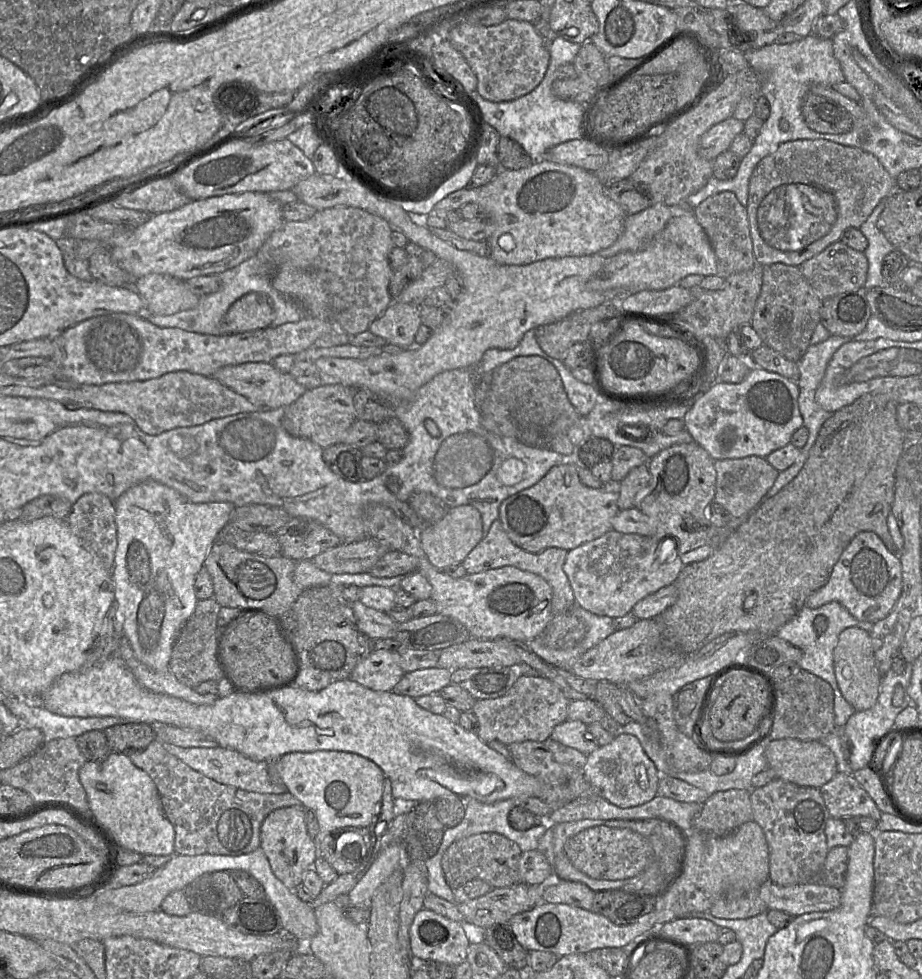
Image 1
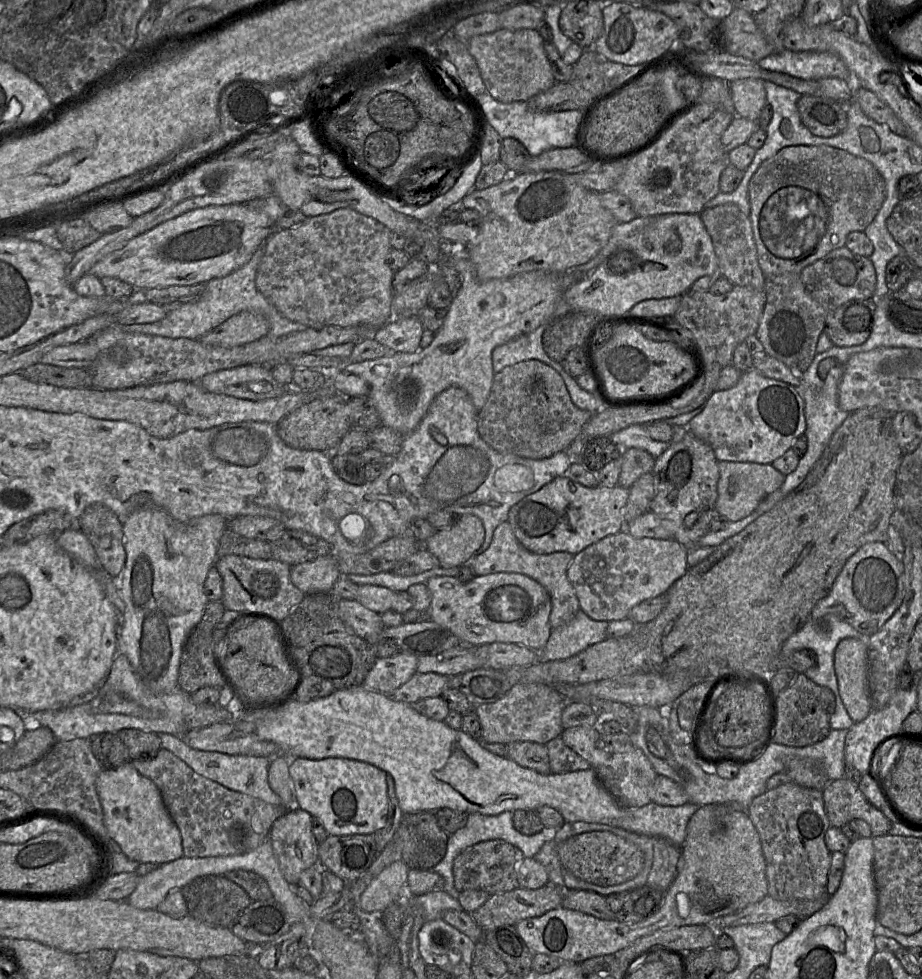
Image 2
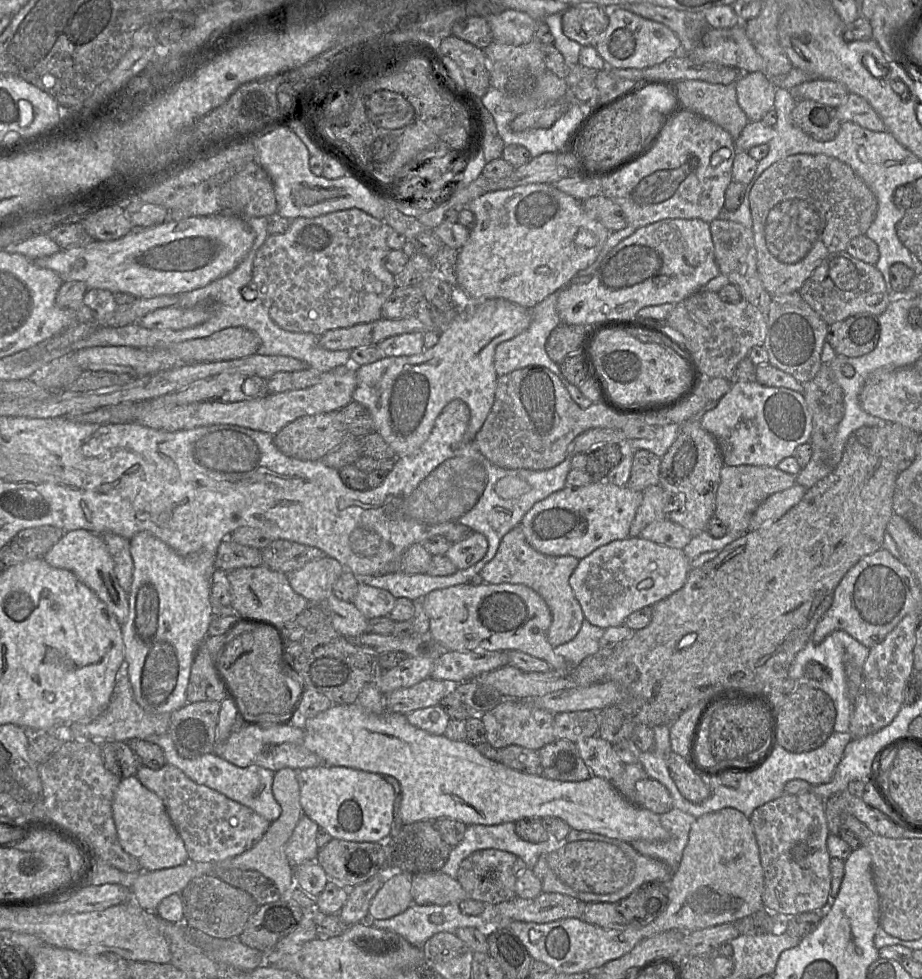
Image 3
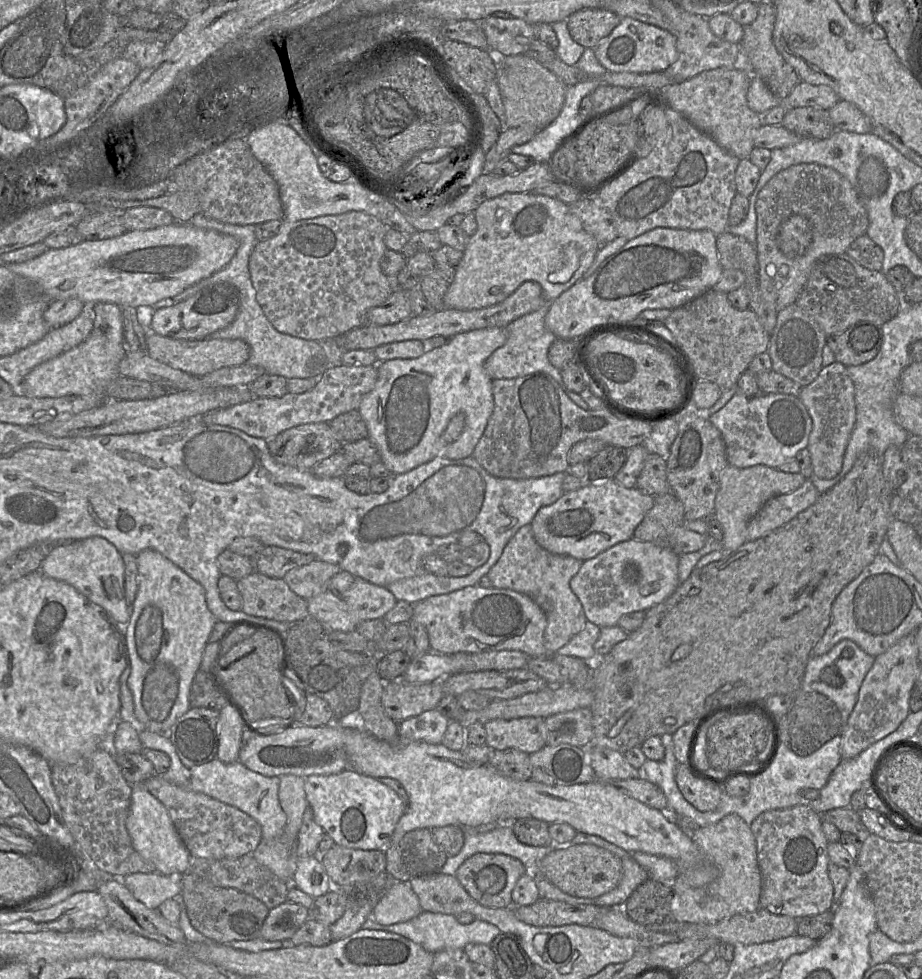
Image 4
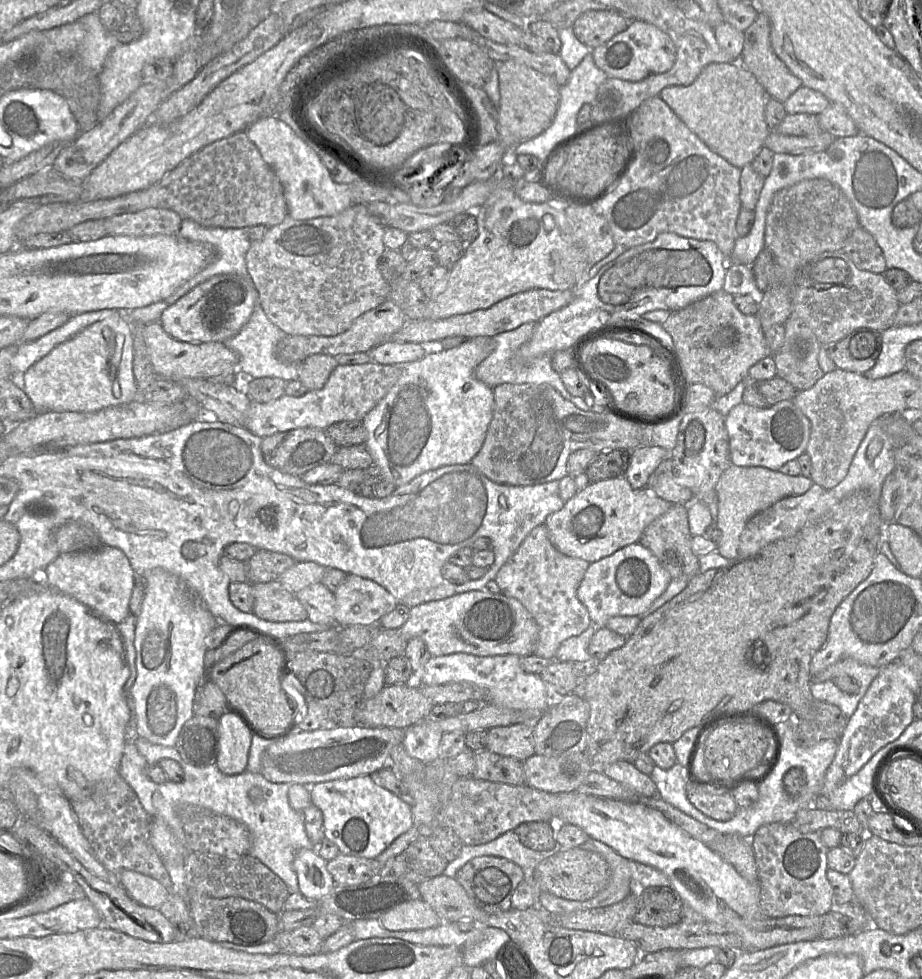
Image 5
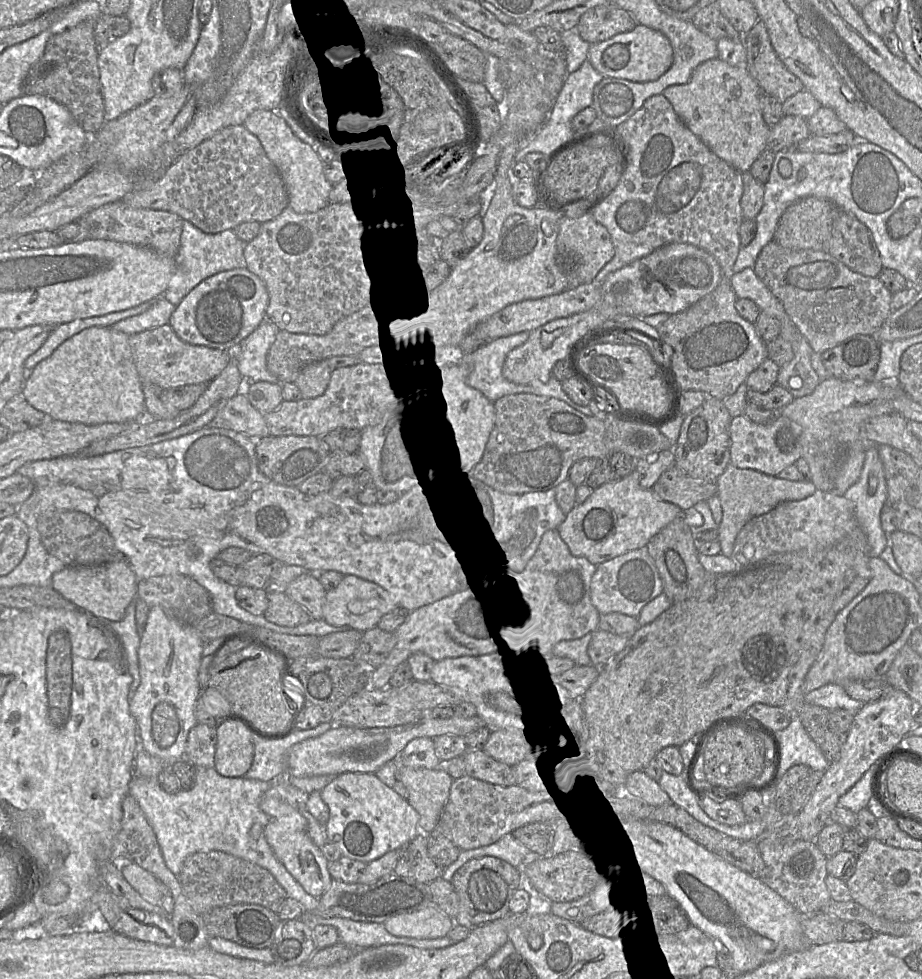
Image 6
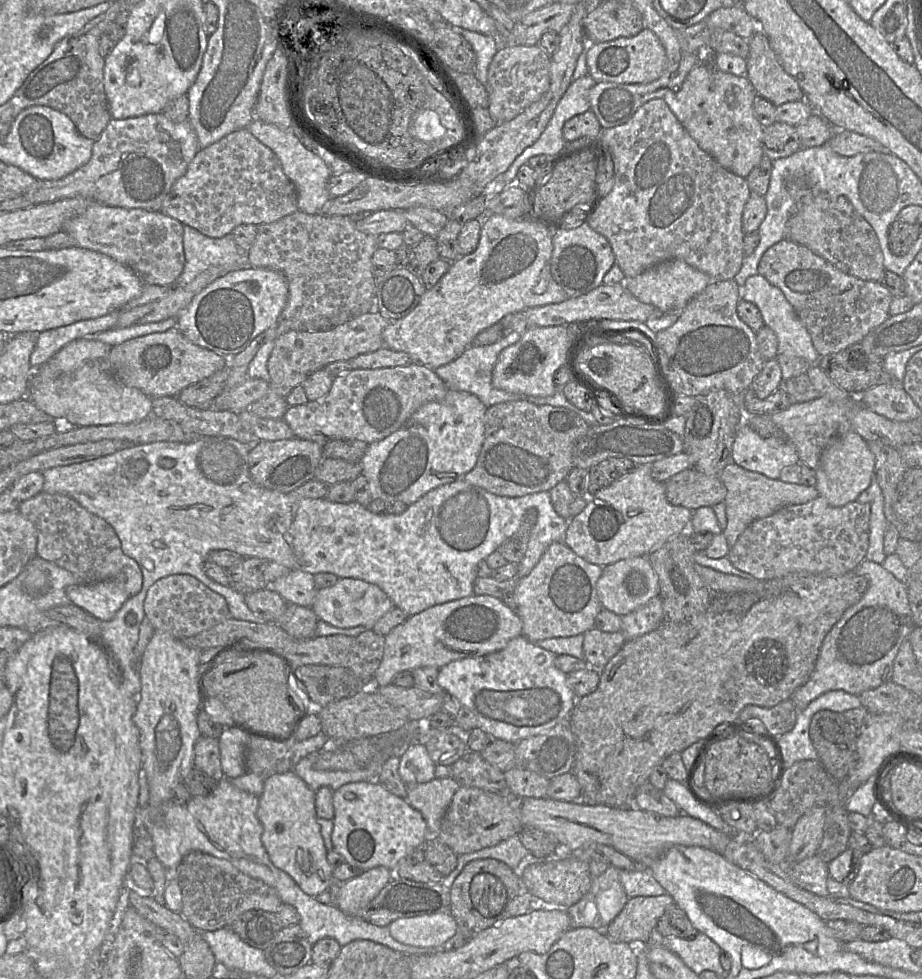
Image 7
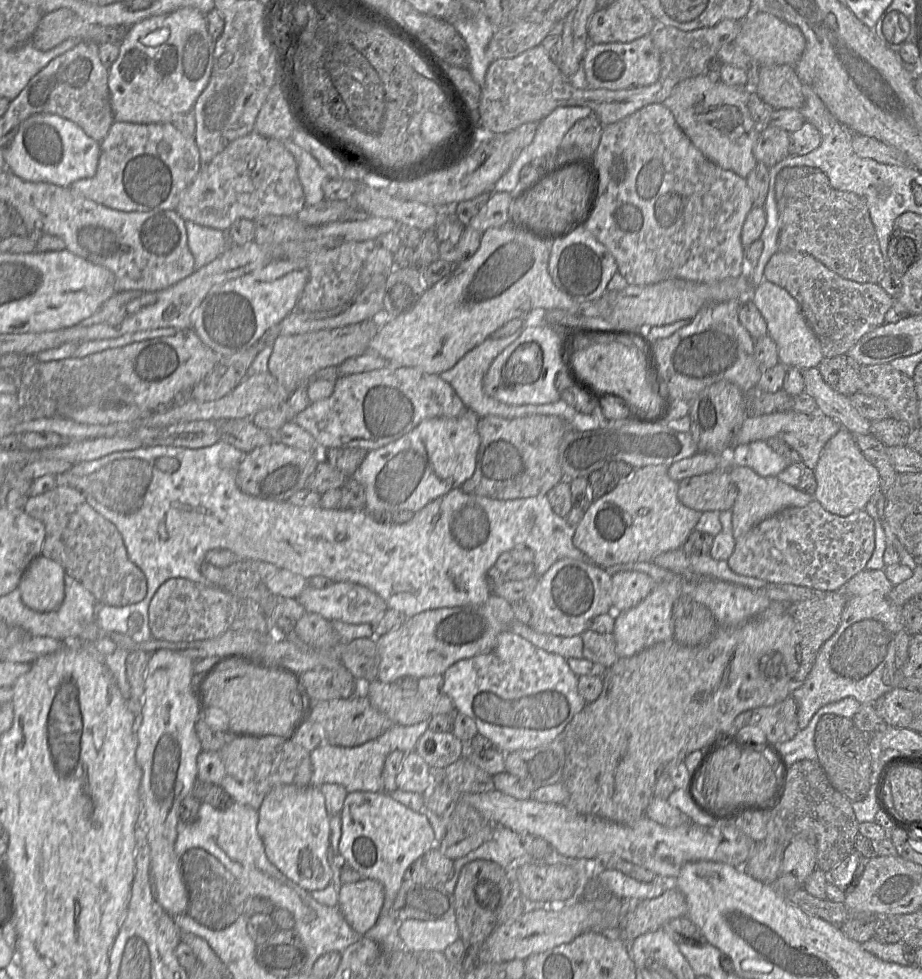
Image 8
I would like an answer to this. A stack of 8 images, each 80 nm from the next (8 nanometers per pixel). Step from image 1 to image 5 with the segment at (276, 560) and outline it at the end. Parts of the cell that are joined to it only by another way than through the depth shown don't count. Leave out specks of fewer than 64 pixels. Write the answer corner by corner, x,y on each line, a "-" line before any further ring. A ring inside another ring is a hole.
279,580
252,584
253,613
273,622
303,621
308,618
305,607
296,594
284,587

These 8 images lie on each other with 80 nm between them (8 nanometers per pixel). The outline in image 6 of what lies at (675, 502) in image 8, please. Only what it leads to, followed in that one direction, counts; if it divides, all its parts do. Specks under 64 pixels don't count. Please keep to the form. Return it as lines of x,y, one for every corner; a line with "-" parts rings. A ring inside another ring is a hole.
634,470
619,480
608,482
592,490
584,503
575,505
566,514
565,520
559,525
557,531
572,555
584,557
597,566
629,551
645,548
653,536
673,520
683,516
683,513
684,511
675,504
658,498
652,489
642,488

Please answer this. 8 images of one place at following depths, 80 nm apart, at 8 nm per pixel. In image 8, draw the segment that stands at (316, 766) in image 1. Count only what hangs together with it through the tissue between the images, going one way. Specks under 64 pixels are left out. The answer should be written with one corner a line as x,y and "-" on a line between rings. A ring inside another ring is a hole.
384,790
348,792
340,812
342,834
339,854
362,878
374,879
384,887
384,902
376,924
363,937
375,941
384,953
409,950
399,935
402,921
397,919
394,902
404,881
407,868
434,846
434,830
423,814
394,800

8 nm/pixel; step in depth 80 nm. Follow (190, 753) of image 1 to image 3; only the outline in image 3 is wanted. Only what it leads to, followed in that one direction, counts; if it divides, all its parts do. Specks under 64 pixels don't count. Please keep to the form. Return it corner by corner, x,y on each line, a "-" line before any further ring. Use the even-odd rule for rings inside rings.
168,733
151,735
147,737
146,740
160,746
163,749
167,763
180,769
195,783
206,786
233,801
247,806
270,823
280,816
281,807
272,792
273,771
255,765
238,767
214,753
205,754
195,759
183,758
179,755
174,742

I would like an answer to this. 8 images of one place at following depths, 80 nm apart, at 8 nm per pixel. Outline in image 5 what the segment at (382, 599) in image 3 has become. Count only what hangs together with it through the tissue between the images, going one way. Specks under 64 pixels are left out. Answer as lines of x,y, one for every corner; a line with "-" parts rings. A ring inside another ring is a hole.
348,575
334,592
335,626
378,625
381,618
395,609
398,602
373,580

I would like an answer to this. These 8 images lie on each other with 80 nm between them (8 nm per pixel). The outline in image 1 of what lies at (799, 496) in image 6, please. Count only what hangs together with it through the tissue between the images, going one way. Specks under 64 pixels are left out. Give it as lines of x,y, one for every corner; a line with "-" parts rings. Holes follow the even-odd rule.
759,456
715,460
714,467
717,474
714,502
725,508
734,520
749,515
761,504
780,473

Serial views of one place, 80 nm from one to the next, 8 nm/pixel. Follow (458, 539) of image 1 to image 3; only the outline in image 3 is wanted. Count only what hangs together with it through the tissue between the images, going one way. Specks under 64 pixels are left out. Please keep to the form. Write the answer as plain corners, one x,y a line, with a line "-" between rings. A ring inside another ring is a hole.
474,531
466,539
452,543
445,556
458,569
465,569
479,562
485,556
487,549
487,538
483,534

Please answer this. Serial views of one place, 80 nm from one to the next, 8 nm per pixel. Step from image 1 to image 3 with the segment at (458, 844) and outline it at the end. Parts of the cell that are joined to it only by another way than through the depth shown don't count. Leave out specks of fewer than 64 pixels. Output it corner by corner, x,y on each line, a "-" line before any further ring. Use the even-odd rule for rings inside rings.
484,849
473,852
461,862
456,879
468,898
486,905
496,905
516,896
516,880
525,869
526,864
515,854
497,849

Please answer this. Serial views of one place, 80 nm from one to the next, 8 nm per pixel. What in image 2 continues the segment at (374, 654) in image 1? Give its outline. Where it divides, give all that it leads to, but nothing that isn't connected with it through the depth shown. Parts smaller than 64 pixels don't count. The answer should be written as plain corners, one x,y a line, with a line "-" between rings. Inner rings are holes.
400,651
385,658
377,658
362,686
383,694
390,694
417,672
417,657

